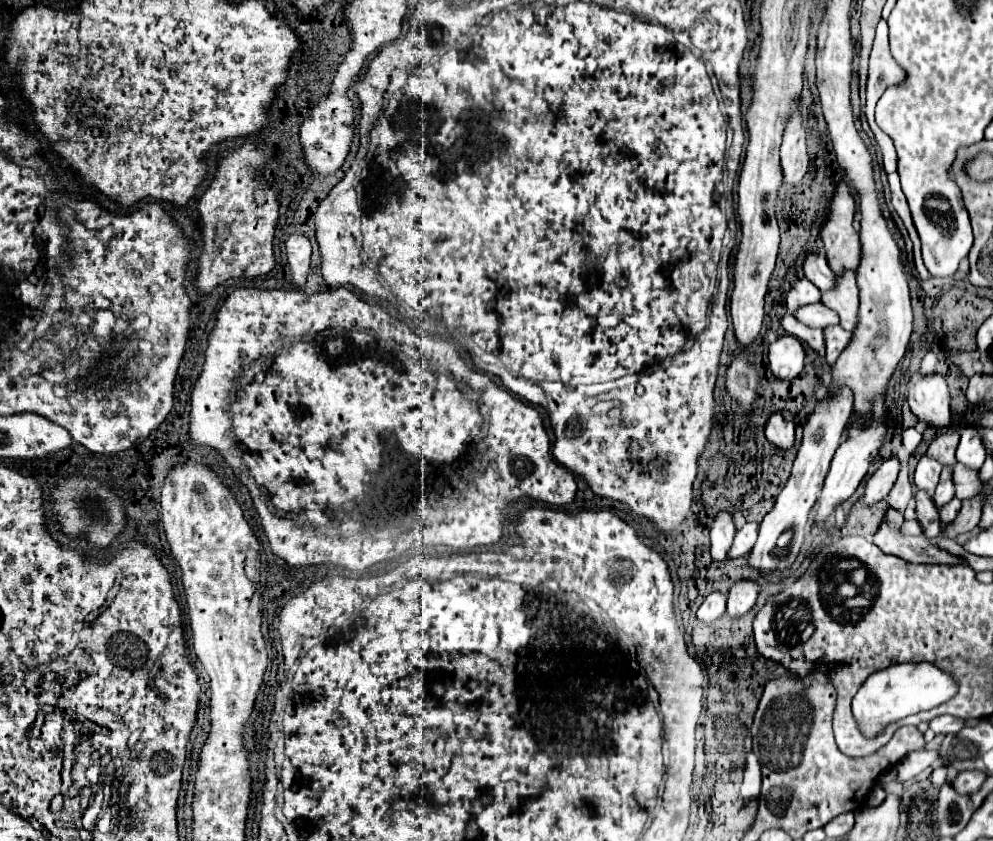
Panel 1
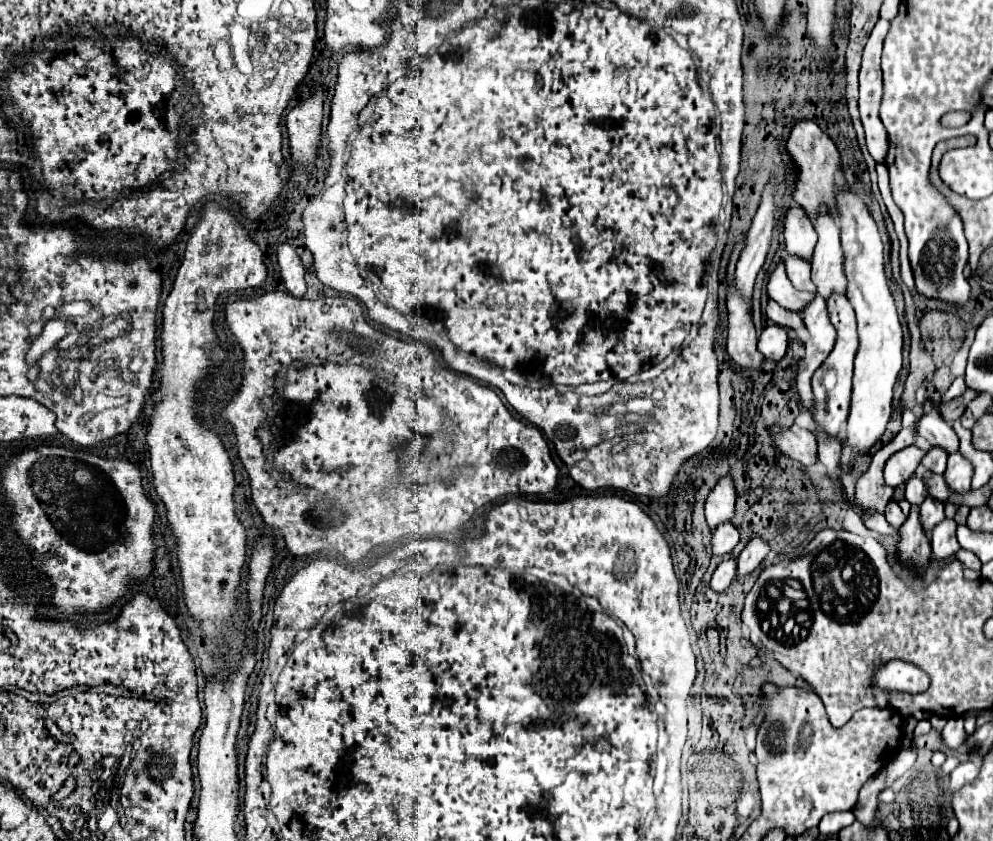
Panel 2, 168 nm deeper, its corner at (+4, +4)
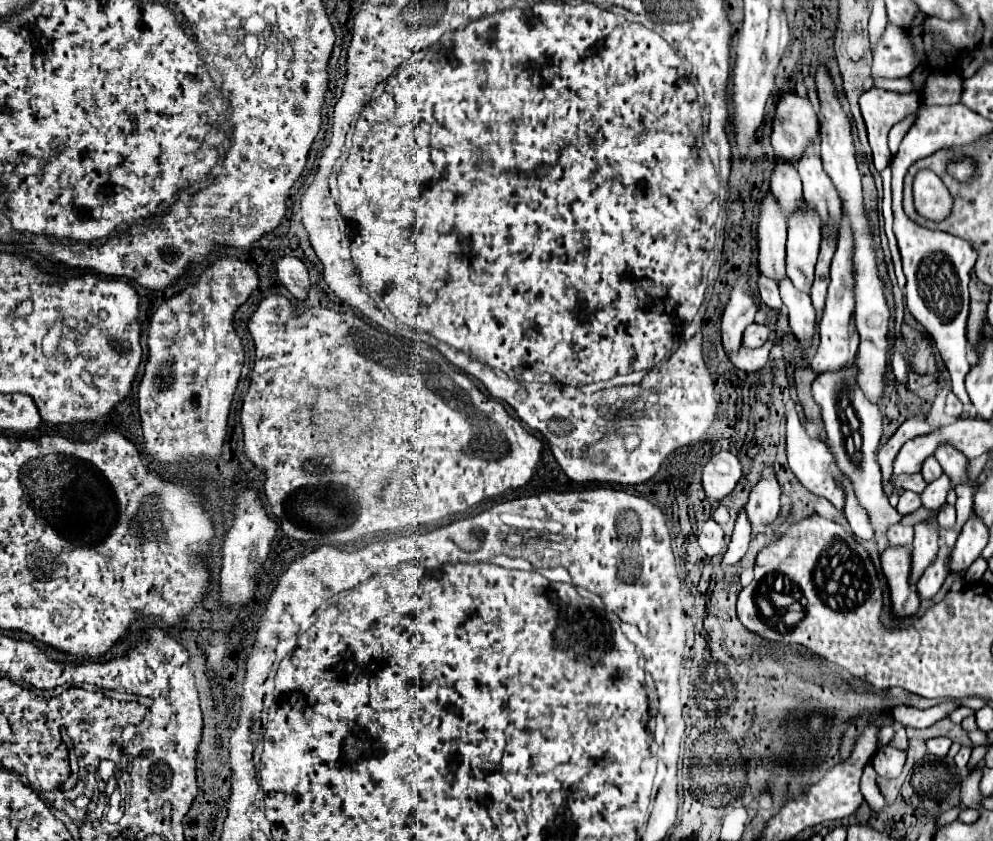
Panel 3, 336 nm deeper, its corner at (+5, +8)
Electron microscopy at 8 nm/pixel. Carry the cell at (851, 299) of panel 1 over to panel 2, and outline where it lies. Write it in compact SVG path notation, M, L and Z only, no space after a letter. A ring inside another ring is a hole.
M820 215L814 221L814 229L818 233L818 243L816 243L814 259L812 259L812 283L816 285L816 293L822 295L824 299L830 299L832 293L844 295L848 289L848 283L844 273L844 251L840 245L840 227L832 219L832 215Z

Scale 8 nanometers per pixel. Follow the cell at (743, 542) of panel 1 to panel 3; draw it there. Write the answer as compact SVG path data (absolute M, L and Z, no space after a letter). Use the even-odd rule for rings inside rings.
M709 519L703 527L703 531L699 533L697 541L699 541L699 547L705 551L707 557L715 557L717 553L721 553L723 551L723 529L721 529L721 525L717 525L715 521Z

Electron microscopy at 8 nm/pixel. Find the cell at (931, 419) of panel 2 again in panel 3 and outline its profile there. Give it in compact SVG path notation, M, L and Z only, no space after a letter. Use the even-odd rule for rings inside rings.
M941 445L935 453L935 459L939 461L943 473L951 479L951 487L957 487L961 483L967 483L967 459L959 451L953 451L949 445Z

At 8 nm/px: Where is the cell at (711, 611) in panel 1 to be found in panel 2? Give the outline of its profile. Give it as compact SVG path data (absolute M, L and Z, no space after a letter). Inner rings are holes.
M724 559L724 561L718 565L718 569L712 573L710 589L712 589L714 593L724 593L724 591L730 587L730 583L732 583L732 579L734 579L734 563L736 563L736 559Z

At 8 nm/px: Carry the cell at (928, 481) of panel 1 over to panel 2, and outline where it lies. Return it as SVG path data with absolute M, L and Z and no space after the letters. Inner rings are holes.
M918 471L918 473L914 473L914 475L906 481L906 495L904 495L904 497L906 497L912 505L920 505L926 495L928 495L926 483L924 483L920 471Z

